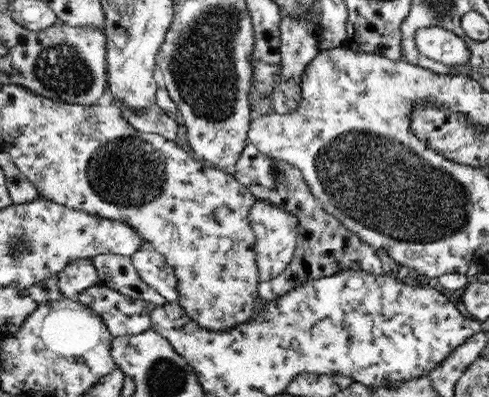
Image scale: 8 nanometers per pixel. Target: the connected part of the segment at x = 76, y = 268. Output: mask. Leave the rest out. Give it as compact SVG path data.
M81 258L58 273L59 291L65 298L74 299L84 289L97 286L100 276L91 258Z

